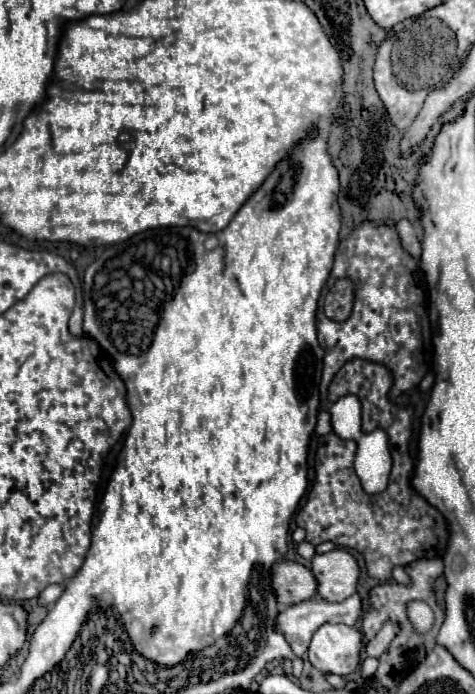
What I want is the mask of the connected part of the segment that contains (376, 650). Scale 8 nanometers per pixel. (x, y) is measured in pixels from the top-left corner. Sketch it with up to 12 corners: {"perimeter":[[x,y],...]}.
{"perimeter":[[386,623],[384,629],[366,643],[368,657],[380,657],[394,639],[398,627]]}

